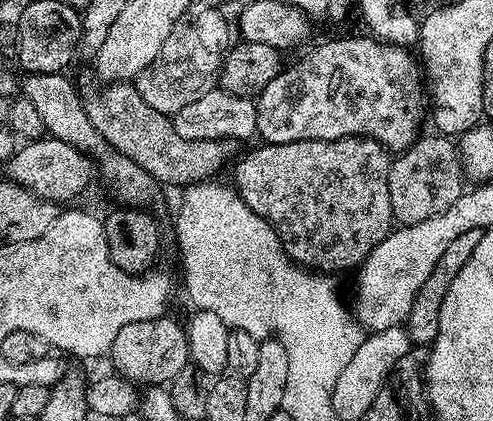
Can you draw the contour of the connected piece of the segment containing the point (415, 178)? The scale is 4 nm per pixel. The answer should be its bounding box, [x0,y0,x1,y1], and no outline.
[389,133,465,227]

